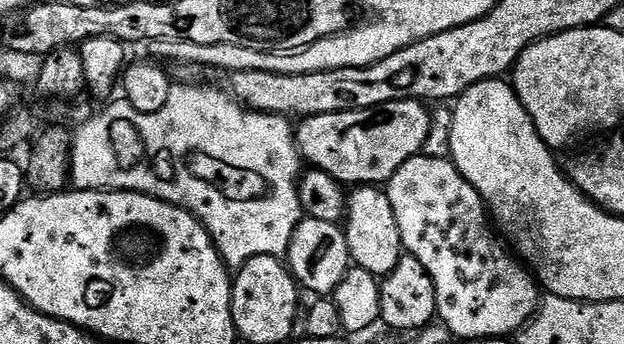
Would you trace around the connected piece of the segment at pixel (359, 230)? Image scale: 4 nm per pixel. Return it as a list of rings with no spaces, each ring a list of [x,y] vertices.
[[[356,186],[351,189],[346,213],[346,231],[348,249],[355,267],[370,270],[370,274],[383,278],[400,261],[404,244],[400,241],[398,221],[394,218],[394,209],[390,207],[390,198],[383,187]]]

